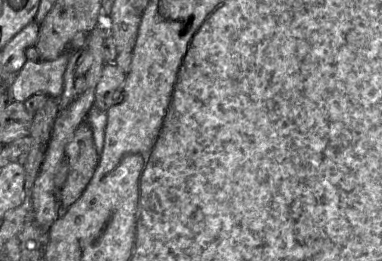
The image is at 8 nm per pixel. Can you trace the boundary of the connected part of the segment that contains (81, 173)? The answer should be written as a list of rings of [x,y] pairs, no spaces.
[[[87,121],[78,126],[72,140],[66,145],[65,158],[69,164],[69,173],[60,189],[62,209],[68,209],[80,198],[98,165],[99,156]]]

